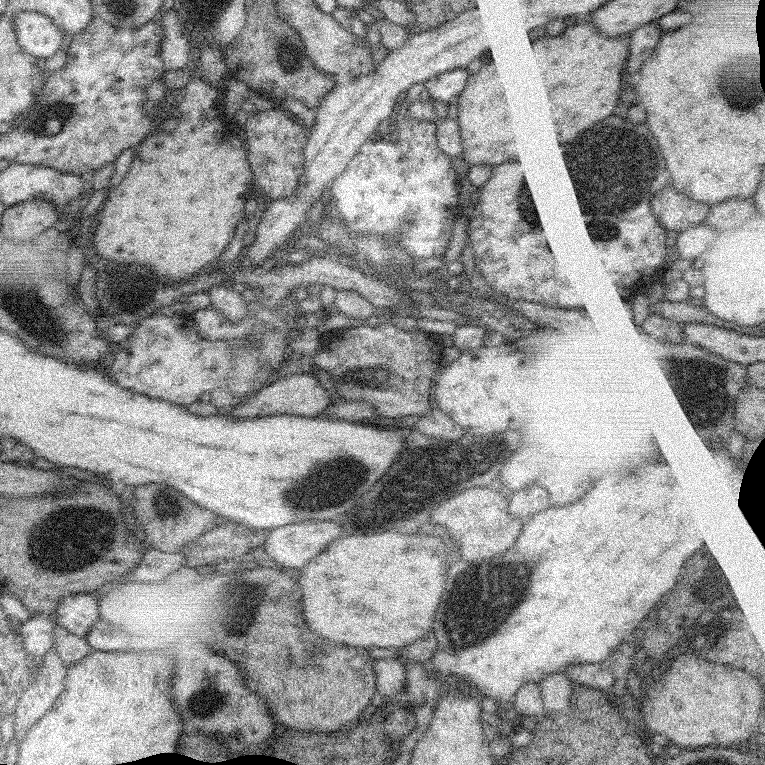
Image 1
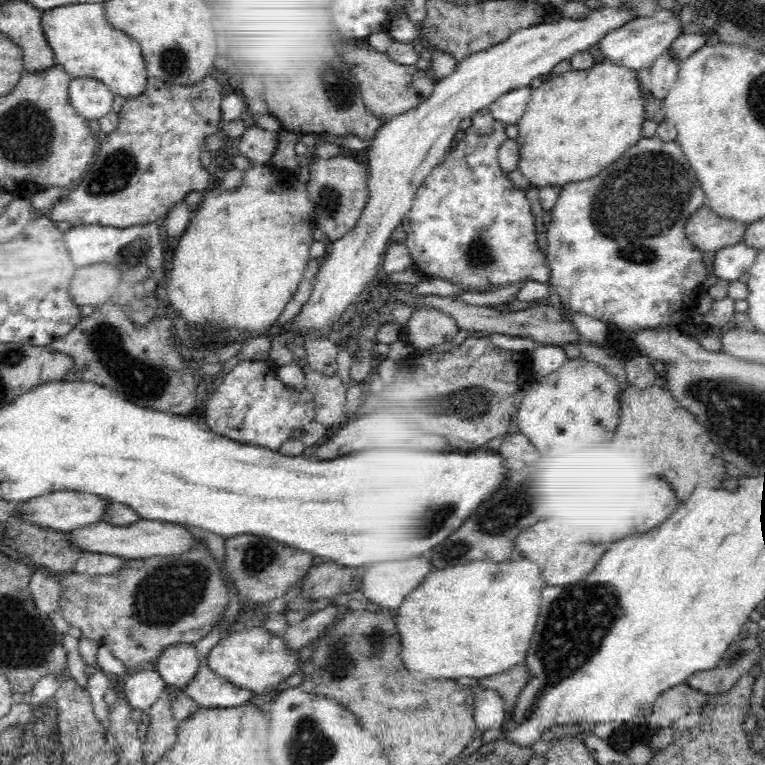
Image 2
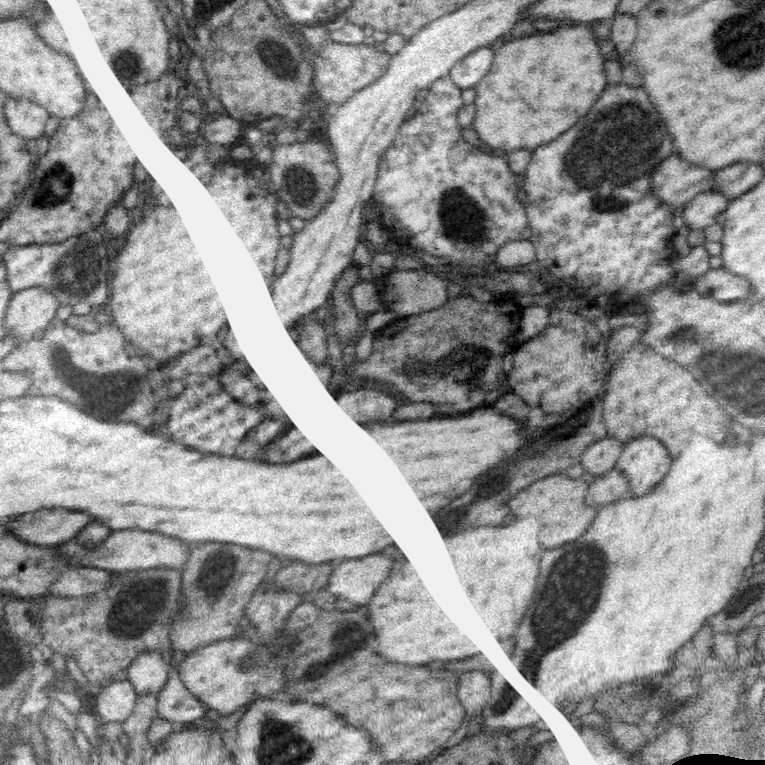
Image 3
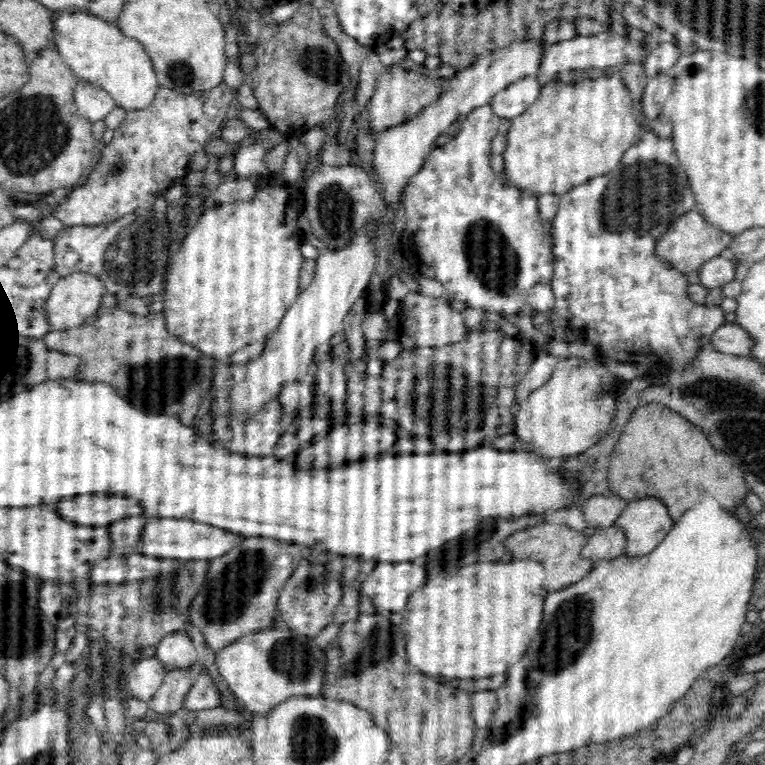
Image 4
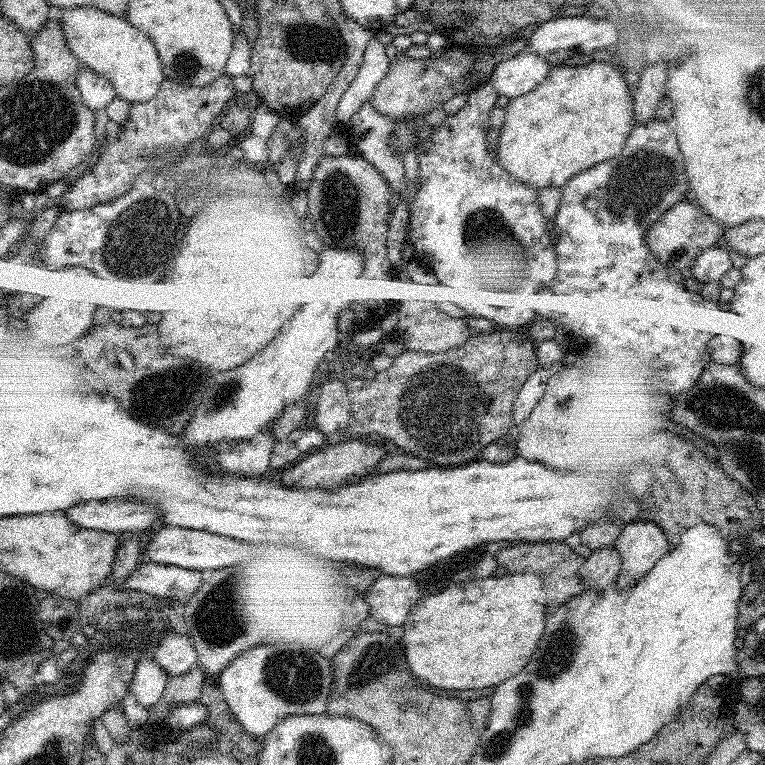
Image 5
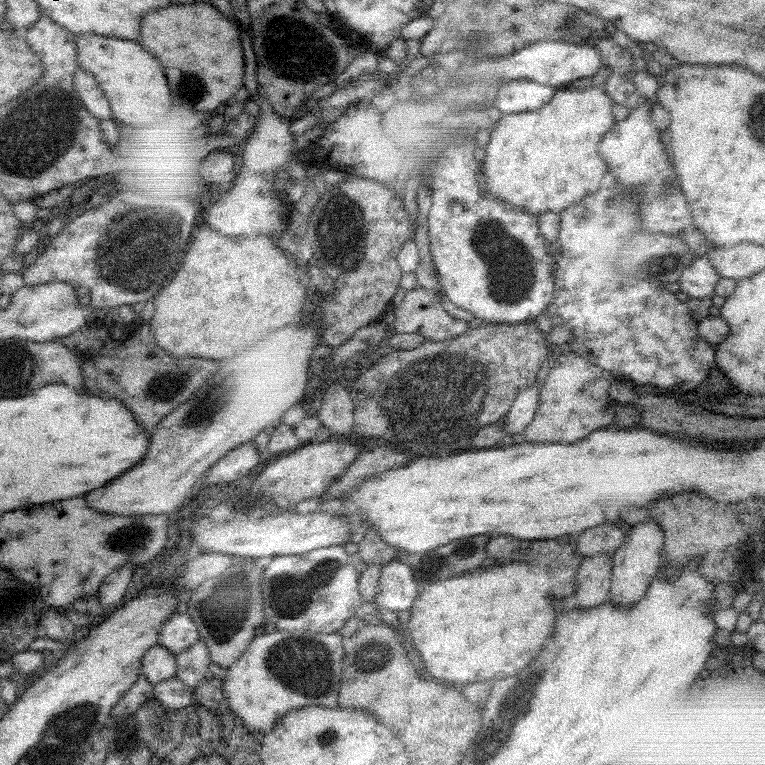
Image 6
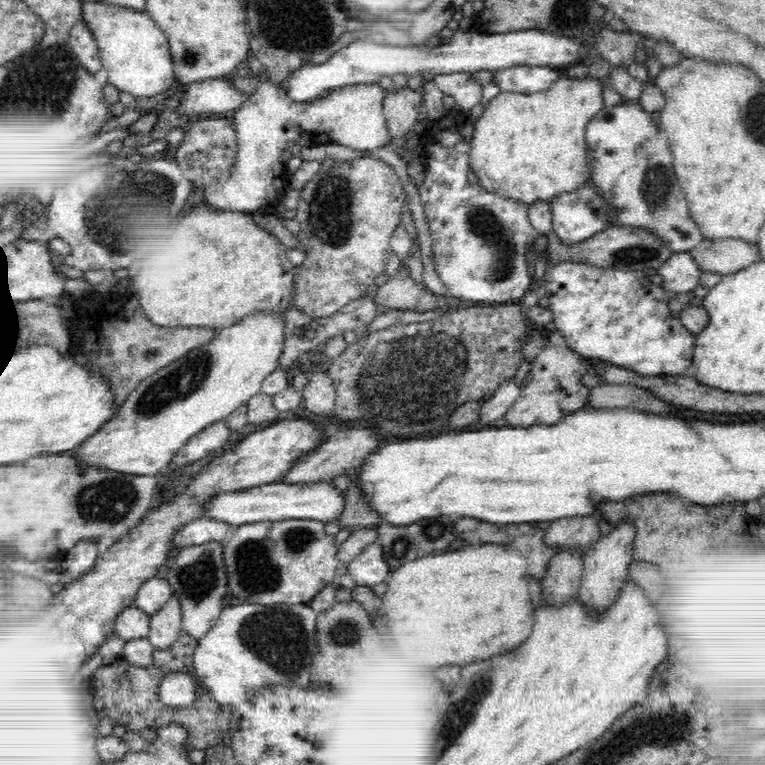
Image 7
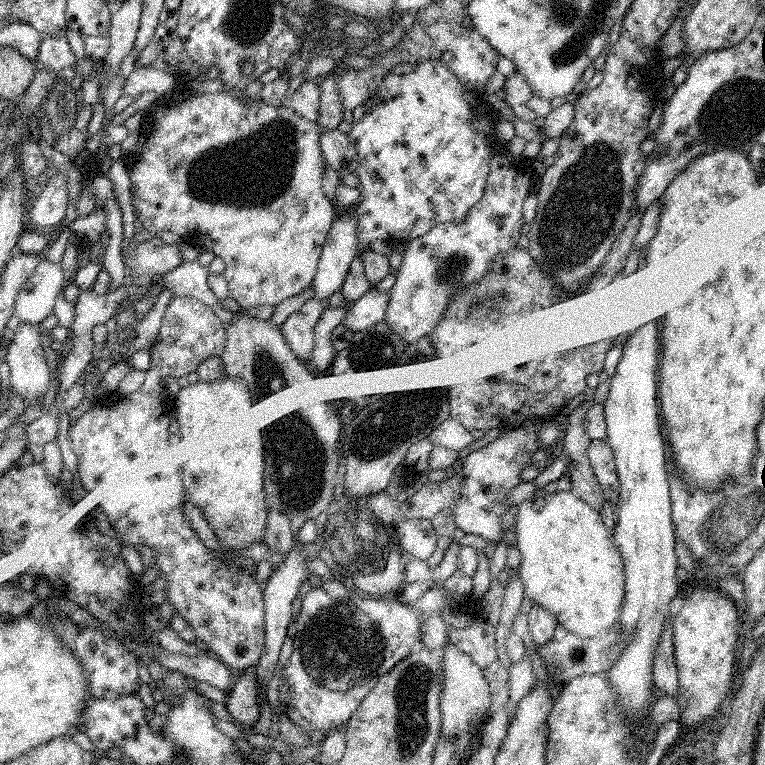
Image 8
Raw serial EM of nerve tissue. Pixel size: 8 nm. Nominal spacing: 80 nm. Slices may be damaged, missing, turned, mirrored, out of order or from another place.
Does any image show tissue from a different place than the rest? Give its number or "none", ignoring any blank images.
8

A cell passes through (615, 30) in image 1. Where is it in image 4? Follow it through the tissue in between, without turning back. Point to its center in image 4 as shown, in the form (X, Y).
(605, 50)

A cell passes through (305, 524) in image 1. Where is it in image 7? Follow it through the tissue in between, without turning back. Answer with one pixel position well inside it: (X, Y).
(369, 568)

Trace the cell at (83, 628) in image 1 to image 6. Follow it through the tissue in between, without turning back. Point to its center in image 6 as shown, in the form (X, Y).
(181, 633)

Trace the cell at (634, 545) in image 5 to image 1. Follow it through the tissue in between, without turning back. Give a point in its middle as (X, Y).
(567, 478)

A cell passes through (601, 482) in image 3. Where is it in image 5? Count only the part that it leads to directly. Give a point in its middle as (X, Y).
(600, 571)

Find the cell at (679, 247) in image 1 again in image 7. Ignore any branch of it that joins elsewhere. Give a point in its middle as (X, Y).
(680, 275)

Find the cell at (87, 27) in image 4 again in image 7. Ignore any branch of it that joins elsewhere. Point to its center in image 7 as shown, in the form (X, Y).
(134, 51)

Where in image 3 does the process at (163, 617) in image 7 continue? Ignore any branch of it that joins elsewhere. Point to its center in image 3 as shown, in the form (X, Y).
(136, 728)

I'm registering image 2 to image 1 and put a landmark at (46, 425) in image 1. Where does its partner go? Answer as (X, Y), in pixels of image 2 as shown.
(141, 478)

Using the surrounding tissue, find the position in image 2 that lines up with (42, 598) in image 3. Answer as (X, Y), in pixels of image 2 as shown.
(71, 579)

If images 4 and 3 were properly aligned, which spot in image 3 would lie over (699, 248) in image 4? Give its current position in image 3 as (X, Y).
(676, 193)

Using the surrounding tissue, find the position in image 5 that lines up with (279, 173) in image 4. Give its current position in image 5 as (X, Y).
(280, 159)

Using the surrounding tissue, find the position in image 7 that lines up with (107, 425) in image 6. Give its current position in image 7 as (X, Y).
(88, 387)

